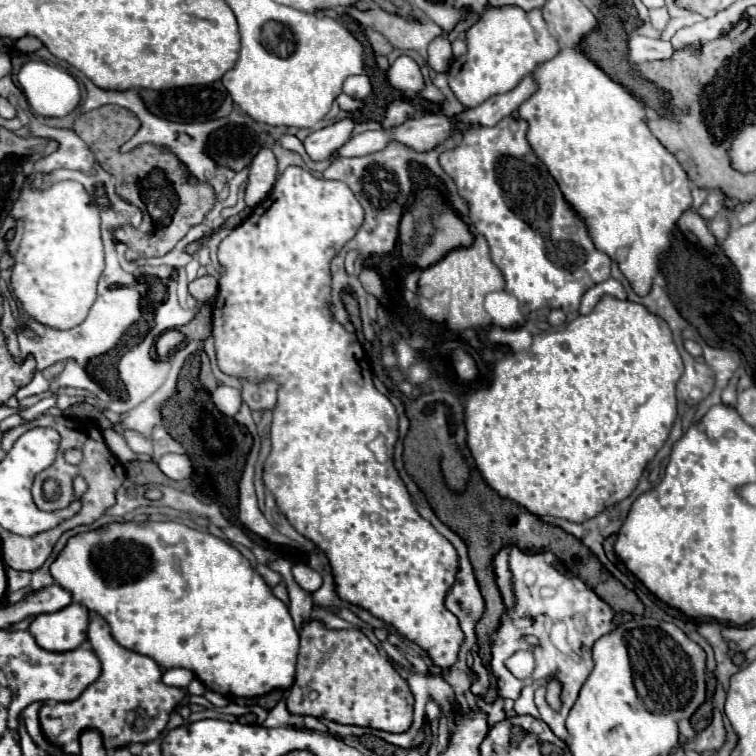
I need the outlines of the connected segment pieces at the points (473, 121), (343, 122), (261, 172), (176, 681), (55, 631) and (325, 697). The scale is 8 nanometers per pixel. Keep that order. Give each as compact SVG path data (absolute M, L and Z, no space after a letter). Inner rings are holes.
M526 75L512 91L508 91L504 95L494 95L494 97L486 99L482 105L478 105L476 109L466 109L460 115L460 119L464 121L464 127L478 125L478 123L492 127L500 119L514 113L530 95L534 95L534 91L538 91L538 83L534 83L532 75Z
M350 117L336 121L330 127L318 129L304 139L304 149L312 161L324 161L338 153L338 149L350 139L354 121Z
M262 147L258 155L250 163L248 187L246 187L246 205L256 207L260 201L266 199L272 185L276 181L276 159L272 149Z
M174 667L174 669L166 669L164 675L162 675L162 681L170 687L180 687L180 689L186 689L188 683L194 679L194 673L190 669L184 669L184 667Z
M72 603L56 613L36 615L28 631L36 639L38 647L62 653L80 647L80 643L86 639L88 619L88 609L80 603Z
M306 621L300 627L298 675L286 697L286 707L292 715L312 715L342 725L404 733L412 725L414 695L362 631L332 631L320 621Z

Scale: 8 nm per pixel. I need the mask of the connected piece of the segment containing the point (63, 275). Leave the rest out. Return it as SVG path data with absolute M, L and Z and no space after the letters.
M28 179L26 187L22 187L22 195L14 201L14 207L10 209L10 217L16 219L16 221L18 221L18 219L24 221L24 235L22 235L20 247L18 247L16 255L14 255L14 261L16 261L16 263L14 263L14 267L12 267L12 277L10 277L10 287L12 287L14 297L20 301L22 309L26 311L28 317L32 317L34 321L38 321L38 323L42 323L42 325L46 325L46 327L62 329L62 331L64 331L64 329L72 329L72 327L80 325L80 323L86 319L92 303L96 301L98 279L100 279L100 275L102 275L102 271L104 271L104 249L102 249L102 239L100 239L100 213L98 213L98 209L90 207L90 193L88 193L78 181L58 181L58 183L54 183L54 185L48 187L48 189L36 189L36 187L30 185L30 179Z

